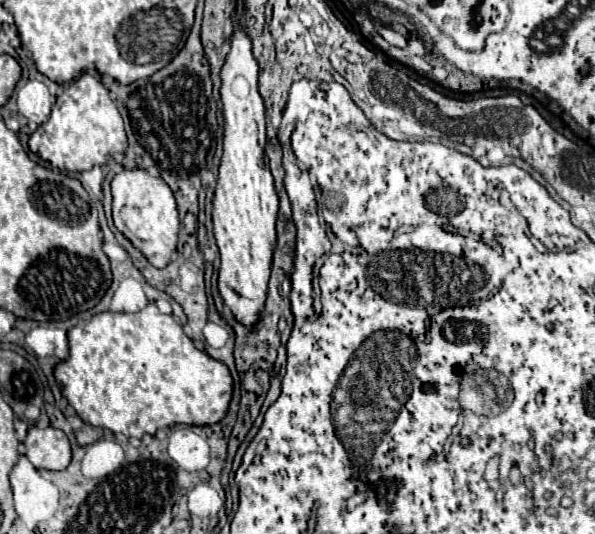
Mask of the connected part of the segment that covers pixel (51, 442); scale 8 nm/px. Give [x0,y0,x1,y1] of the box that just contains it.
[23,426,71,470]

